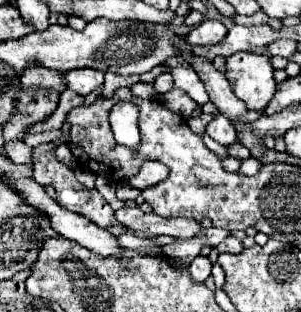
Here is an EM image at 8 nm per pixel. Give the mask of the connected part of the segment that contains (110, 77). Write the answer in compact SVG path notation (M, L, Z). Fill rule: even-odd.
M105 73L105 83L103 83L103 93L101 97L111 97L117 89L121 87L131 87L133 83L139 81L139 75L131 75L131 77L119 77L115 73Z

